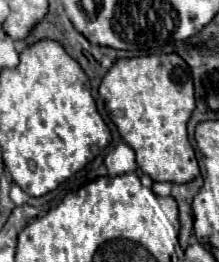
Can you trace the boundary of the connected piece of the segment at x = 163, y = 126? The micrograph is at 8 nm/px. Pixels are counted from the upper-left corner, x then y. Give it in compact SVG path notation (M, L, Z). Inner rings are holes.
M145 55L120 59L104 75L100 97L106 101L106 113L118 127L122 139L132 145L138 167L152 181L188 183L200 173L186 135L186 123L194 111L194 87L190 67L182 57Z

